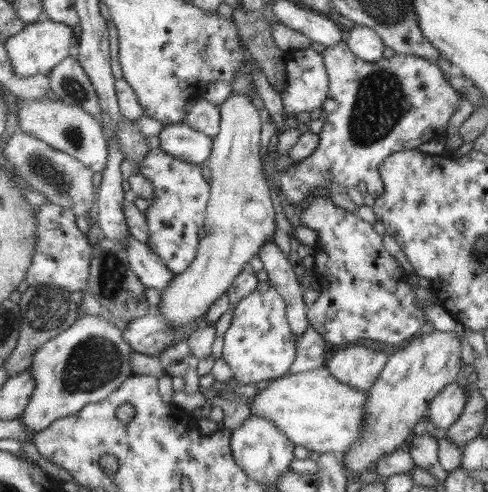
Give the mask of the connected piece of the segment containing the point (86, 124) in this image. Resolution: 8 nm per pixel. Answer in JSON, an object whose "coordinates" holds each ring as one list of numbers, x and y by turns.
{"coordinates":[[49,96,45,98,33,98,21,101,23,107,19,112,19,123,21,134,35,135,35,138,51,145,58,151,65,152,73,158,79,160,94,173,103,172,107,164,107,137,103,134,102,124,91,114,84,112,78,105,65,105,63,101,52,99]]}

